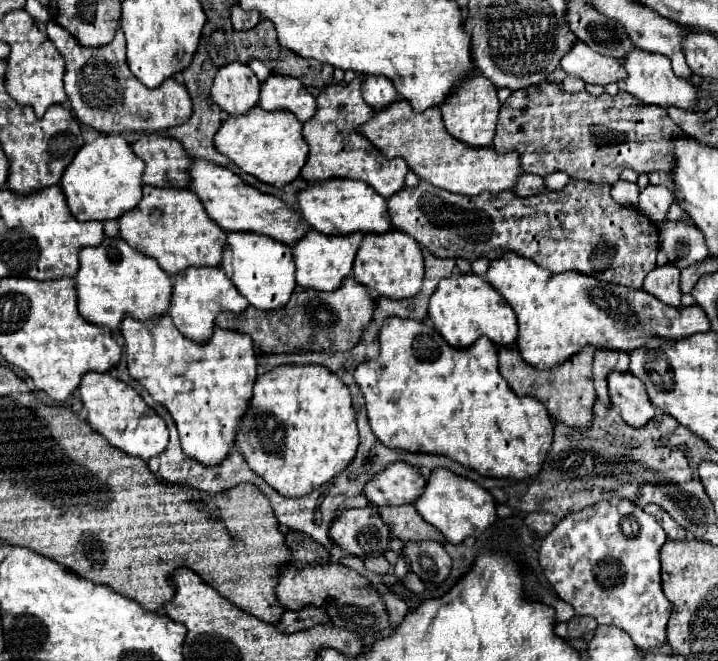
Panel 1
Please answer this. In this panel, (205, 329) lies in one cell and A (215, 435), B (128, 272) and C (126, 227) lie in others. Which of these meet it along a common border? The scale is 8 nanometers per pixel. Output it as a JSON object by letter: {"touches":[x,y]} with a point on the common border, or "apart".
{"A":{"touches":[185,335]},"B":{"touches":[171,294]},"C":{"touches":[196,266]}}

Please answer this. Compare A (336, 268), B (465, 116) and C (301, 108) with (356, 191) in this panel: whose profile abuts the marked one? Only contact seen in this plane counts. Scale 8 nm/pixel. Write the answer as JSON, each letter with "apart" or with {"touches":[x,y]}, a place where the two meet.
{"A":{"touches":[336,234]},"B":"apart","C":"apart"}

